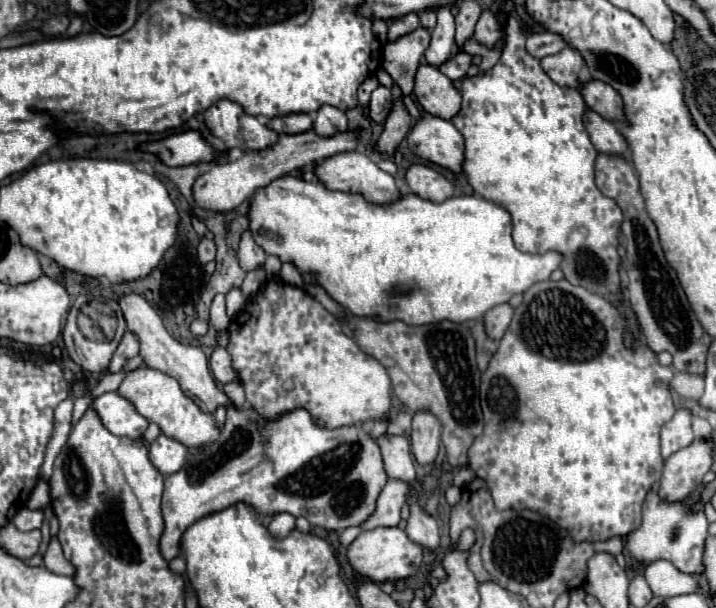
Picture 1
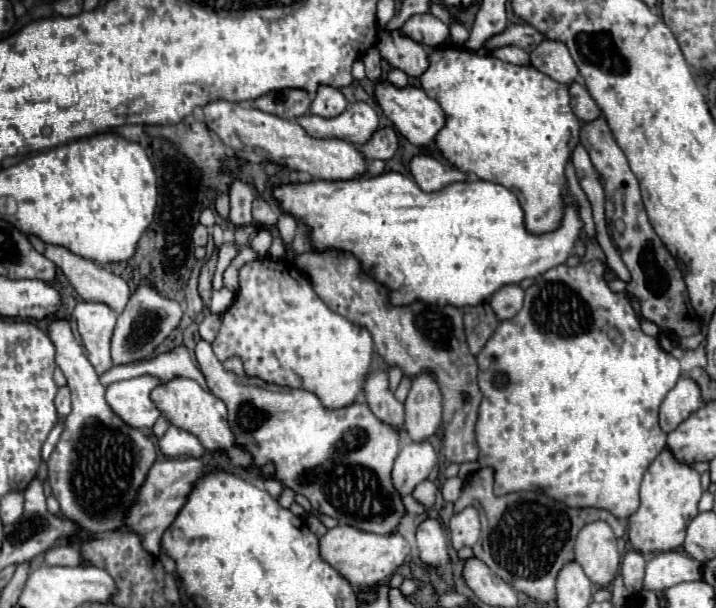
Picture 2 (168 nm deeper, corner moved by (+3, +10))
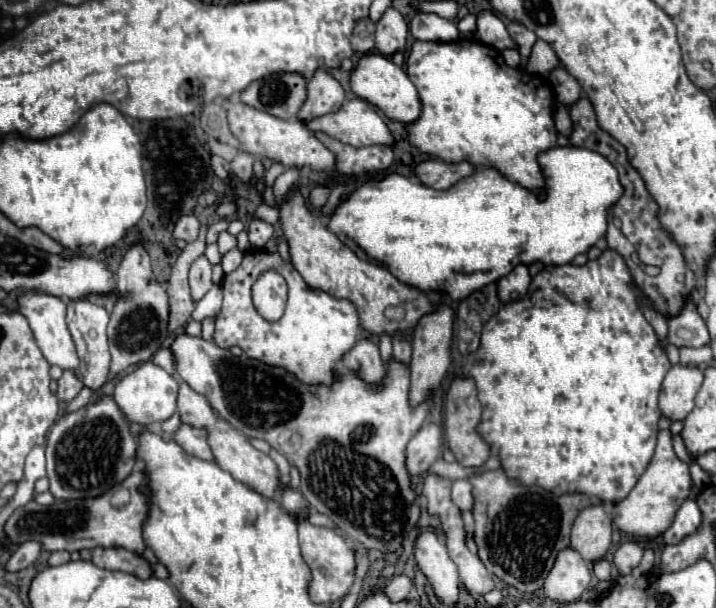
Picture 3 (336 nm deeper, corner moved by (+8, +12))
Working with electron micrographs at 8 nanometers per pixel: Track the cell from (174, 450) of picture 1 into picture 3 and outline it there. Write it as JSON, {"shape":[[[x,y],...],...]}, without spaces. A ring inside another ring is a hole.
{"shape":[[[183,424],[183,428],[179,428],[179,432],[175,432],[173,440],[191,456],[197,456],[201,460],[213,460],[213,454],[209,450],[209,444],[205,440],[205,430],[193,428]]]}

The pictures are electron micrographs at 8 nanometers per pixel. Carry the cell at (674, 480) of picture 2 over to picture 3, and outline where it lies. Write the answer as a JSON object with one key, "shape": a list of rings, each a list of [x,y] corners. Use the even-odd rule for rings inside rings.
{"shape":[[[661,430],[659,438],[657,438],[655,454],[653,454],[647,470],[643,472],[643,476],[639,478],[635,488],[629,492],[629,496],[613,506],[613,522],[625,534],[653,540],[671,526],[671,520],[673,520],[675,512],[679,510],[679,504],[683,504],[683,500],[689,498],[691,486],[693,486],[693,480],[689,474],[689,466],[685,462],[681,462],[673,452],[671,432]]]}

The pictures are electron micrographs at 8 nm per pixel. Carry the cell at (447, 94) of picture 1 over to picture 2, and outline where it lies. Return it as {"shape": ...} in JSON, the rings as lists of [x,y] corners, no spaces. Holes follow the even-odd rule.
{"shape":[[[382,30],[376,44],[382,58],[390,66],[404,70],[408,76],[420,76],[428,68],[428,54],[424,52],[424,48],[402,34],[402,30]]]}

